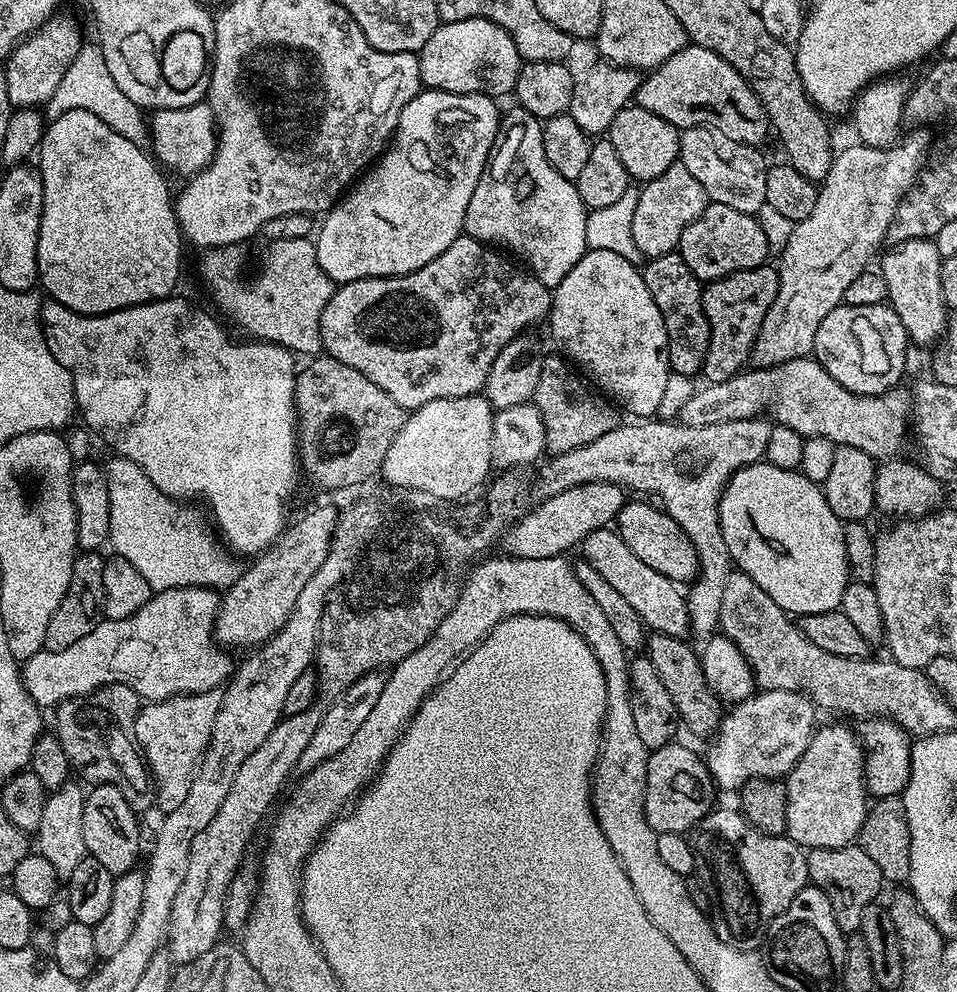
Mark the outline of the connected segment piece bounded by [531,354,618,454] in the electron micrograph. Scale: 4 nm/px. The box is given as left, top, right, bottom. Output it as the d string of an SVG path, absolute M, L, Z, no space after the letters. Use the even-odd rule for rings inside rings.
M545 355L542 378L538 378L538 390L533 394L531 403L535 404L538 414L542 414L542 426L546 428L545 449L552 454L578 450L578 446L586 446L594 442L594 438L602 438L602 434L614 430L618 423L617 409L587 383L584 385L575 374L563 355Z

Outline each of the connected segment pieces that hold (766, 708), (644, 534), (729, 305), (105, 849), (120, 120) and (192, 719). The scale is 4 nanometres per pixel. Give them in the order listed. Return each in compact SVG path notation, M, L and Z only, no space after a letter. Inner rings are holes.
M757 691L735 703L721 719L704 754L712 781L722 791L737 791L754 777L777 779L787 775L806 750L816 729L816 706L796 691Z
M632 499L625 502L614 521L614 530L622 538L622 542L626 542L626 546L634 550L634 555L646 562L646 566L654 566L658 574L666 574L666 578L676 584L683 585L695 580L700 571L698 554L694 550L694 542L686 538L682 526L678 526L678 522L674 522L667 511L654 510L643 499Z
M768 267L738 270L734 274L703 285L704 313L712 331L702 373L707 383L726 382L726 378L735 376L749 363L752 347L758 338L758 330L778 294L780 285L779 271L775 267Z
M97 784L84 797L84 809L82 810L82 838L86 842L88 855L98 858L106 870L110 870L113 878L123 872L131 872L137 867L136 859L140 856L140 824L138 813L132 804L124 797L124 792L113 784Z
M85 43L81 47L78 58L74 58L70 70L62 74L62 82L58 85L58 90L54 90L46 105L47 115L61 116L66 114L66 110L90 110L98 114L98 118L102 118L106 126L118 130L118 134L137 142L143 141L143 136L144 139L146 136L145 113L137 104L130 102L126 94L122 94L121 88L114 83L114 78L110 78L110 70L106 70L106 58L102 58L99 43L91 43Z
M214 688L206 693L177 695L156 703L148 702L141 707L136 719L136 743L140 745L140 751L144 753L144 759L150 769L150 776L154 781L154 800L158 808L160 804L161 813L167 814L182 806L182 801L190 790L190 782L199 765L200 757L208 749L210 734L214 730L214 718L218 718L223 697L223 691Z

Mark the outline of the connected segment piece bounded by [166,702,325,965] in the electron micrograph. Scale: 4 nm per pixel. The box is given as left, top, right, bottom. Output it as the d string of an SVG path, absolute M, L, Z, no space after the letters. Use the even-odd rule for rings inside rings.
M315 702L300 714L280 719L274 730L266 734L262 746L258 746L258 750L254 750L254 754L242 762L222 806L218 806L218 814L214 814L206 830L194 838L190 850L190 870L186 870L182 890L178 890L178 898L174 898L166 937L166 951L177 965L202 958L202 954L206 954L206 950L210 950L221 939L220 932L225 931L224 903L230 882L241 871L240 863L248 852L248 843L259 830L264 815L273 811L280 787L287 782L288 775L296 772L298 758L302 758L302 750L310 746L318 730L318 722L322 722L324 717L324 709L323 703Z

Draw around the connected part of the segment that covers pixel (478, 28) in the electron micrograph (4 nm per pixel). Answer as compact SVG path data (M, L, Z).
M470 18L466 22L441 23L439 28L430 34L430 42L418 53L420 57L420 82L425 89L433 92L453 92L454 94L470 94L478 92L485 96L501 98L507 94L515 93L520 65L522 63L518 54L518 46L514 46L514 38L489 20Z

